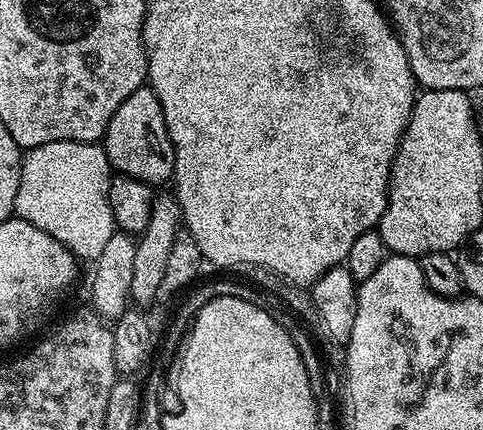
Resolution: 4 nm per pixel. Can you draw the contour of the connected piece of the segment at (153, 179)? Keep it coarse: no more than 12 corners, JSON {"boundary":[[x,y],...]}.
{"boundary":[[148,86],[115,110],[103,137],[114,173],[173,179],[173,143]]}

